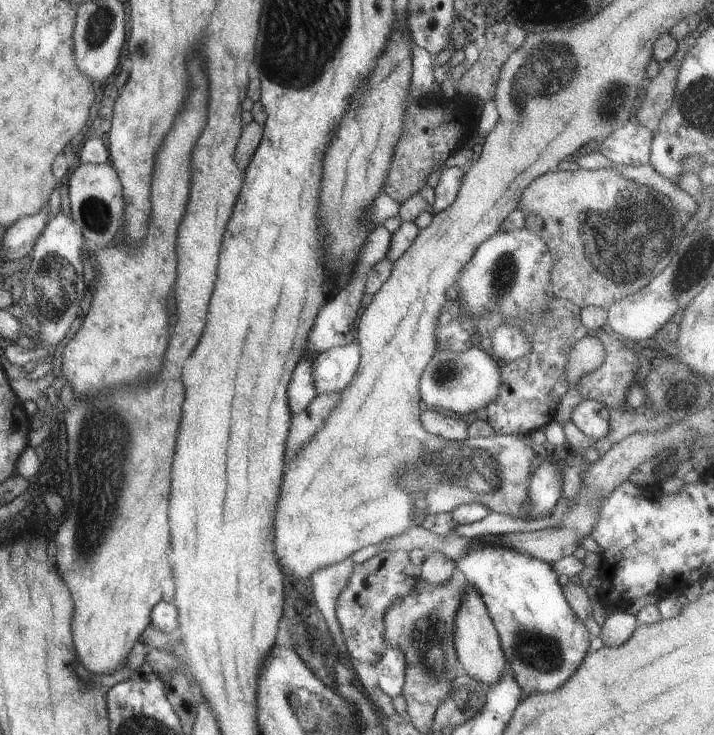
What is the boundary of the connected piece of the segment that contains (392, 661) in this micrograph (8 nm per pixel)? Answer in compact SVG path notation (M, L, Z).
M387 647L385 654L381 655L375 666L377 686L387 696L393 699L401 694L404 682L405 656L399 648Z

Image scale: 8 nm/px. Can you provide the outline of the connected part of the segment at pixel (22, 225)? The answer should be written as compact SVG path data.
M45 204L39 212L31 216L23 216L5 229L1 240L3 260L19 260L35 246L40 232L48 222L48 214L49 206Z

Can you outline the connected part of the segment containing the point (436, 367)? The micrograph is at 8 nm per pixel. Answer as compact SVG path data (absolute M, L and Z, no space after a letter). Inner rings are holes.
M469 347L459 353L449 352L449 350L435 350L419 376L418 393L420 399L425 402L428 408L450 410L456 416L465 416L486 408L487 404L493 398L497 398L497 394L499 394L501 372L498 363L480 347Z

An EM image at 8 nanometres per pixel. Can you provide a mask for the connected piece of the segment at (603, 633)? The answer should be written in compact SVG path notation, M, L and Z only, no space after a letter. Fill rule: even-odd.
M615 610L606 615L598 637L603 646L613 648L623 644L633 634L637 625L638 622L633 615Z

